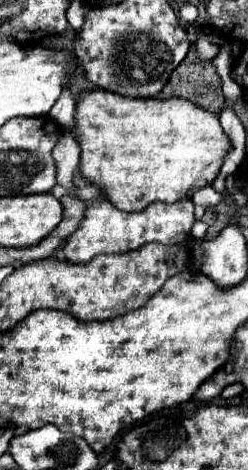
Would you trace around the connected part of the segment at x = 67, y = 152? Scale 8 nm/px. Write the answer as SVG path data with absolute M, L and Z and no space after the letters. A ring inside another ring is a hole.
M62 132L60 146L54 148L54 160L58 168L58 184L64 186L66 190L74 190L72 180L80 164L80 146L68 132Z

